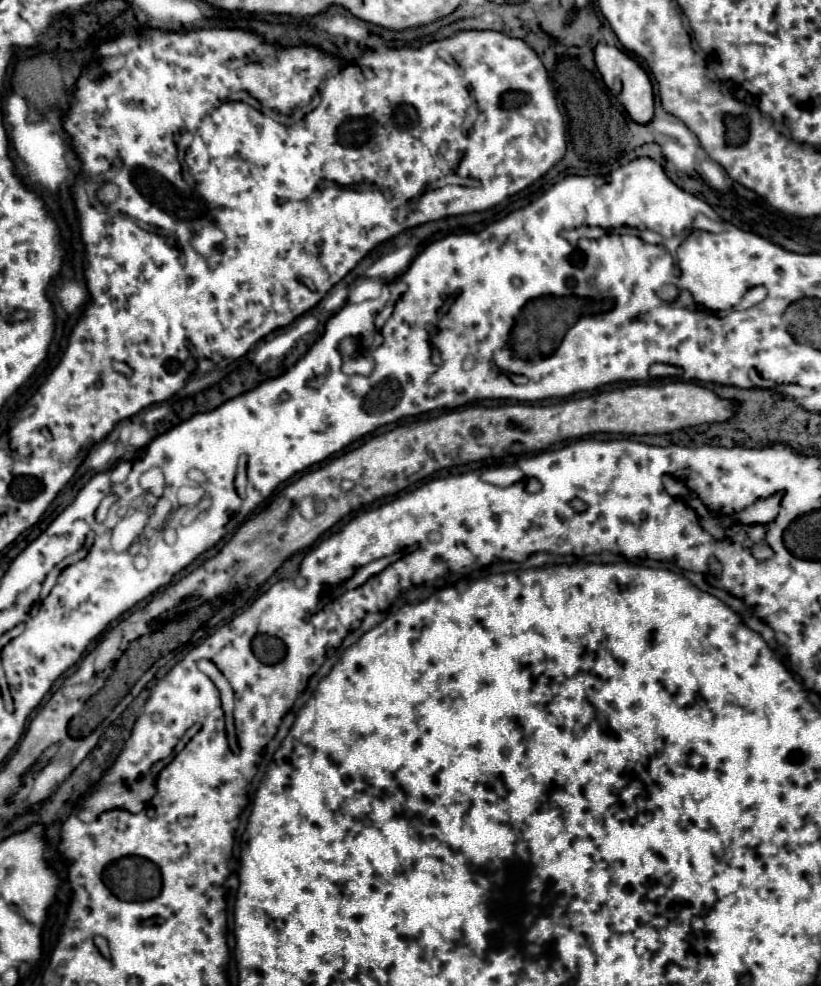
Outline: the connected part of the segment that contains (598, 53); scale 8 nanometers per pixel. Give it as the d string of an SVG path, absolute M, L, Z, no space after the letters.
M599 43L595 47L595 63L597 63L597 69L605 85L625 105L631 119L637 123L649 123L653 119L653 85L649 81L647 71L631 55L627 55L625 51L613 45L605 45L605 43Z

